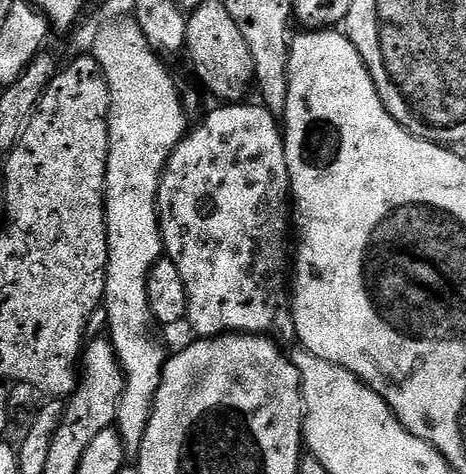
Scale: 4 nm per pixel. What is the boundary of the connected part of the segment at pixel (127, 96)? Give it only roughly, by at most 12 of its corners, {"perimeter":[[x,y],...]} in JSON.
{"perimeter":[[134,19],[96,37],[108,116],[108,286],[124,369],[114,422],[139,454],[166,352],[148,276],[160,181],[189,132]]}

